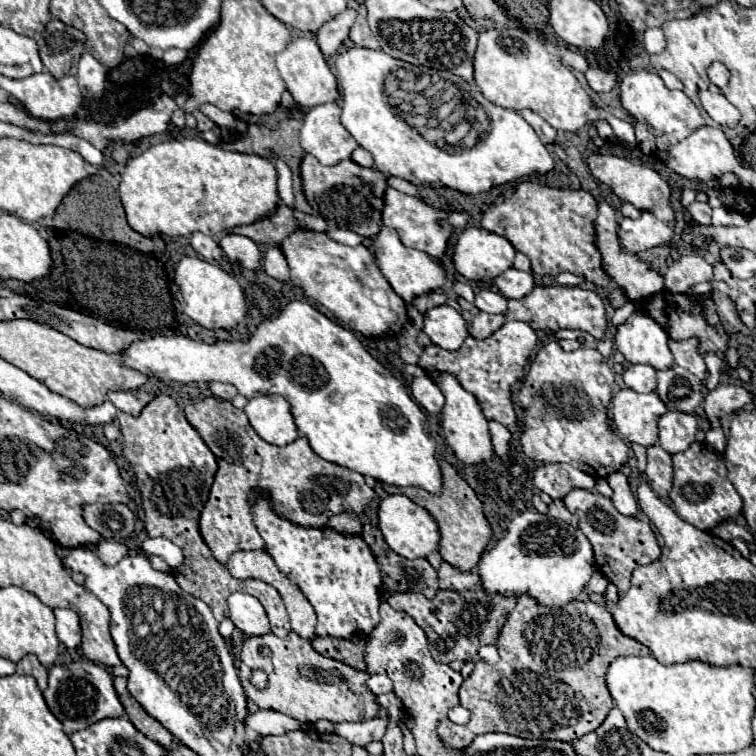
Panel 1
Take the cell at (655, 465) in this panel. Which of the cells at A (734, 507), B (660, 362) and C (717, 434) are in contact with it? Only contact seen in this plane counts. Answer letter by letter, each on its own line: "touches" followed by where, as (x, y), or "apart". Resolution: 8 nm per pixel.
A: touches (672, 479)
B: apart
C: apart

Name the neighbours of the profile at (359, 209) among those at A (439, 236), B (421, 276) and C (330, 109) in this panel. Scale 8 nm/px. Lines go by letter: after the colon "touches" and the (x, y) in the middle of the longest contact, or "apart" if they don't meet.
A: touches (383, 205)
B: touches (377, 232)
C: touches (324, 163)

